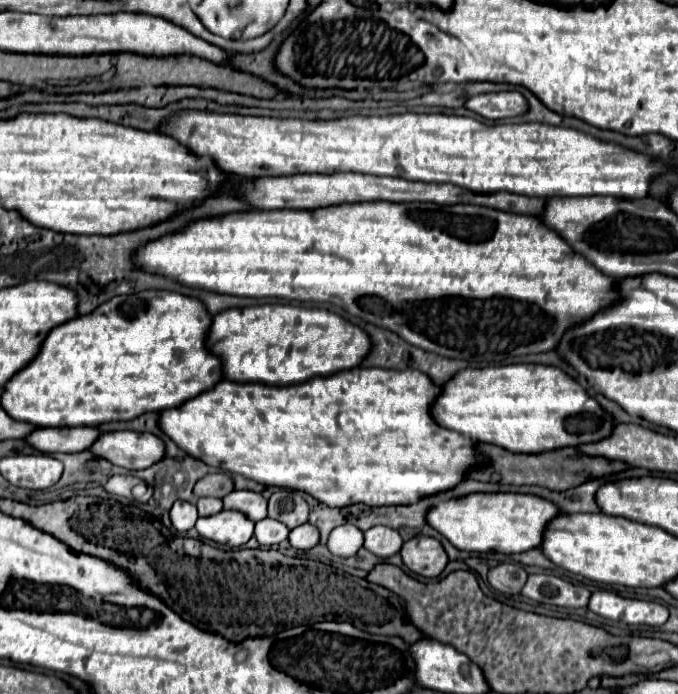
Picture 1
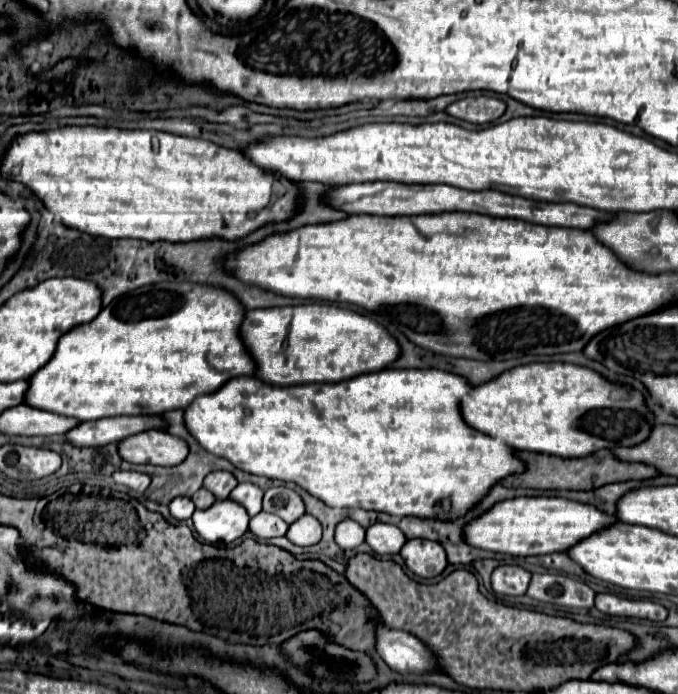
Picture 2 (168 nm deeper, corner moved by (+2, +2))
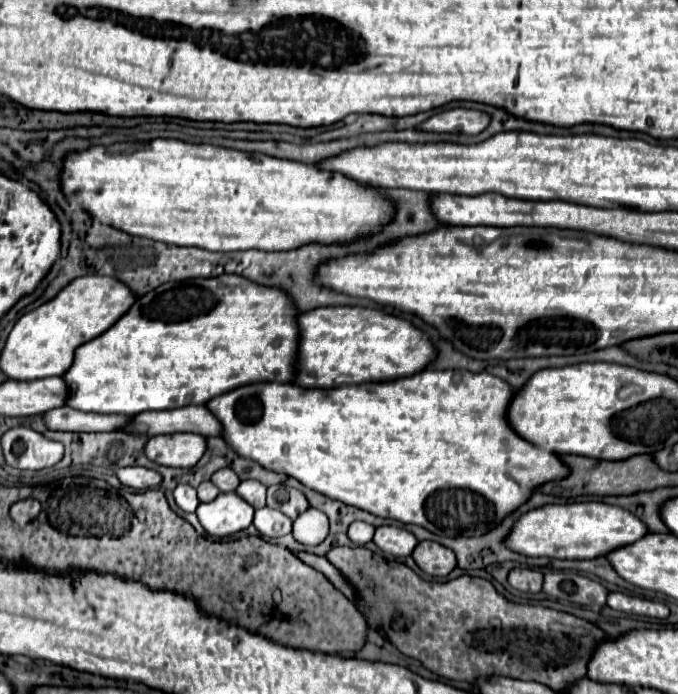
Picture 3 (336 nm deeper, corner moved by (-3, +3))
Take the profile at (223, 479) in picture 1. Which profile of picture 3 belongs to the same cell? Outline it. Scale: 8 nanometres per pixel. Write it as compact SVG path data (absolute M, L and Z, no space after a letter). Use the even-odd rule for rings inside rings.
M220 469L212 475L212 483L222 491L222 493L228 493L228 491L236 491L240 479L238 475L232 471L232 469Z

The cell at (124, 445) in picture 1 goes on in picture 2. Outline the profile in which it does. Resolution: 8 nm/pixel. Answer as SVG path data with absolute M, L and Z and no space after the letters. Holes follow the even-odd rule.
M145 430L117 444L119 456L131 464L175 466L185 460L187 446L163 430Z

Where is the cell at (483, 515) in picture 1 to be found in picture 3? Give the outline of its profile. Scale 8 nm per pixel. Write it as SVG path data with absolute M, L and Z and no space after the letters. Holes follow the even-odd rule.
M598 501L568 503L568 505L544 505L524 513L506 543L512 551L528 557L552 557L552 559L596 559L604 557L618 547L626 547L648 533L648 527L628 509L618 505L606 505Z

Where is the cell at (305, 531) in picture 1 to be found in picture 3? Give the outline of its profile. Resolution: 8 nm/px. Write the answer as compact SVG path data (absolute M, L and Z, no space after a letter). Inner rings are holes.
M310 507L294 521L292 535L302 545L318 545L328 535L328 517L322 511Z

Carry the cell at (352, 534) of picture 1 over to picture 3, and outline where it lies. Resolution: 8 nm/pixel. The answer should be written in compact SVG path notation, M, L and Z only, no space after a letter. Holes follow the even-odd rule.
M354 521L354 523L350 525L350 529L348 529L348 537L350 537L356 545L366 545L368 541L372 541L374 531L376 531L374 525L364 523L364 521Z

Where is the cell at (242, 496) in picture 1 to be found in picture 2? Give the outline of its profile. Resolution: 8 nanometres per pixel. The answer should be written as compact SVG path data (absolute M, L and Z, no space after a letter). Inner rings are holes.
M237 484L233 488L233 494L229 494L231 500L239 502L241 506L245 506L245 510L255 516L261 512L261 500L263 500L263 490L255 484Z

